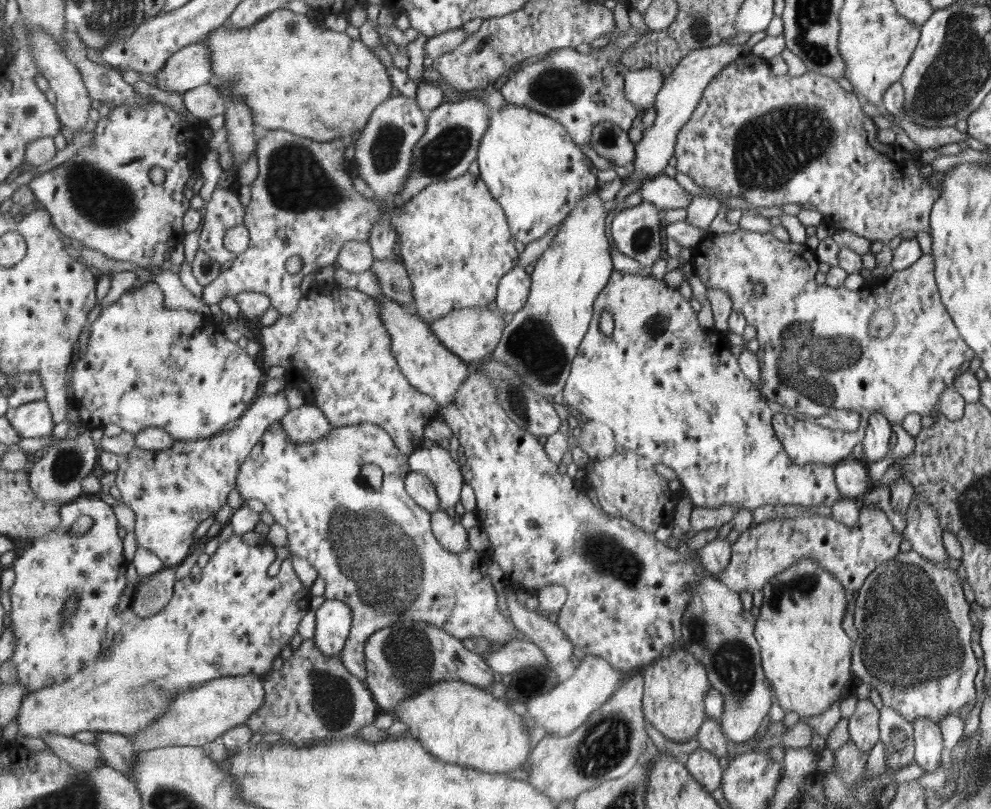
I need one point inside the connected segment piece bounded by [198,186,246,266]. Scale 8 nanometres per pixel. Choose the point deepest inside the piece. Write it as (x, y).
(224, 210)

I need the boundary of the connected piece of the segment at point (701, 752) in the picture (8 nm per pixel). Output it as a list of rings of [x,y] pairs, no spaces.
[[[698,749],[690,754],[686,762],[688,772],[708,793],[721,786],[722,771],[718,757],[705,749]]]

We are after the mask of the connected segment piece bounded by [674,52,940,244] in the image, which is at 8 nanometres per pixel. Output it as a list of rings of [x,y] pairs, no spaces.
[[[747,52],[726,65],[704,89],[689,122],[677,134],[675,165],[678,174],[690,176],[698,185],[741,196],[752,206],[814,206],[832,231],[846,230],[884,244],[904,230],[930,234],[930,212],[940,189],[932,188],[922,176],[923,163],[916,154],[880,142],[878,130],[872,117],[862,111],[857,95],[844,90],[836,79],[812,71],[801,76],[776,75],[767,59]]]

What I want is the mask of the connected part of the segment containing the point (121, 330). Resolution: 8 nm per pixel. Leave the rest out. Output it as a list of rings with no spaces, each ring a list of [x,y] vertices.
[[[140,282],[140,287],[132,288],[124,293],[112,306],[103,308],[100,316],[92,322],[89,328],[88,347],[84,356],[79,357],[74,365],[71,384],[73,385],[73,407],[78,411],[81,422],[89,428],[104,427],[107,424],[117,424],[126,432],[132,434],[143,431],[145,428],[162,428],[166,430],[176,441],[197,441],[198,439],[208,439],[212,434],[218,434],[220,428],[224,428],[230,420],[242,418],[244,411],[254,402],[256,392],[260,388],[262,372],[260,366],[256,364],[257,355],[246,354],[247,350],[238,346],[237,342],[230,342],[224,338],[223,329],[218,328],[218,322],[214,324],[209,318],[208,326],[202,314],[190,310],[178,308],[175,310],[166,309],[163,306],[163,290],[155,282]]]

